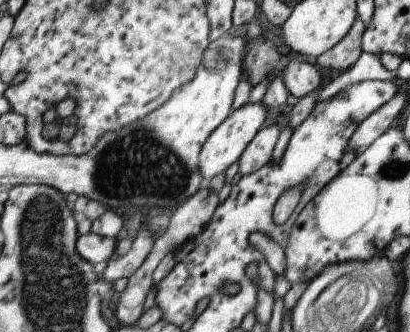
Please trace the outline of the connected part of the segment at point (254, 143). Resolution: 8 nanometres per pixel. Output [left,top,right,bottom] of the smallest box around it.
[238,124,279,175]

